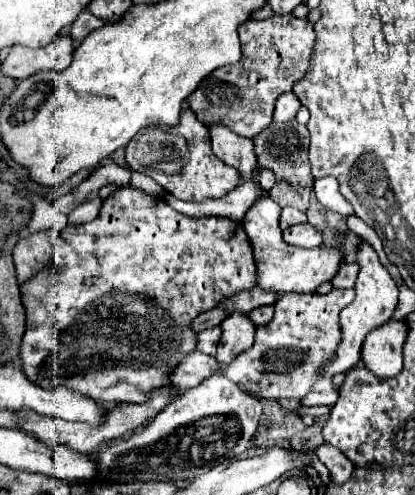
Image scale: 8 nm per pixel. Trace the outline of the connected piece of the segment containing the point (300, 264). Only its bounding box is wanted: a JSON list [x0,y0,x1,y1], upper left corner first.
[244,198,344,292]

